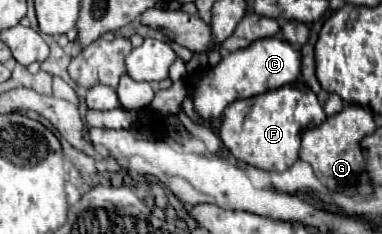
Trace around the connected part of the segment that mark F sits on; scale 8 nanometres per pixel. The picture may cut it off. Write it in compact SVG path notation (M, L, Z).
M284 85L280 89L272 89L268 93L260 93L256 97L240 99L228 105L222 117L220 139L238 161L260 169L286 171L298 159L302 131L320 125L324 119L326 113L308 87Z

